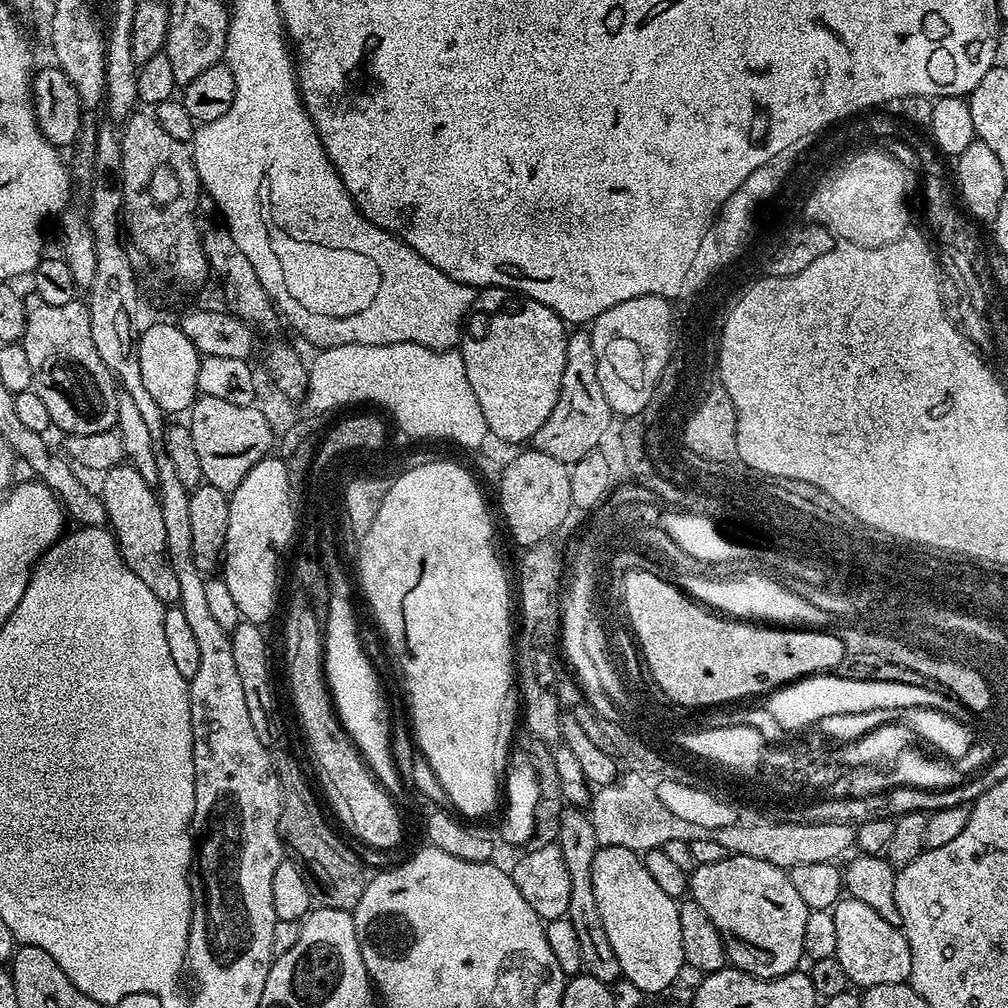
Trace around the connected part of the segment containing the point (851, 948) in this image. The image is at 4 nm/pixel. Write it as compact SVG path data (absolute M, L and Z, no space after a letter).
M851 898L837 900L831 914L834 930L838 934L836 960L842 962L842 970L846 970L849 981L857 989L867 990L907 981L910 974L910 946L900 928L890 926L890 922L885 922L875 910L870 910L866 902Z

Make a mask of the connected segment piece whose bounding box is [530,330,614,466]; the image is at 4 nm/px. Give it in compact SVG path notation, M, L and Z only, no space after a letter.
M573 331L568 337L566 354L568 361L562 374L560 397L554 410L550 410L550 418L542 422L530 444L535 451L550 454L550 458L558 458L558 462L571 466L578 458L599 449L602 433L610 426L614 413L610 402L606 402L606 394L602 394L602 382L598 382L598 358L594 358L591 331Z

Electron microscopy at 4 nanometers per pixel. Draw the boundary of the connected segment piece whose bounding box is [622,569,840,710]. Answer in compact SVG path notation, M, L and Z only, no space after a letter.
M632 569L625 575L622 608L626 614L628 611L628 620L636 631L634 640L644 654L654 683L674 703L687 705L692 710L699 709L699 704L724 706L727 700L743 701L756 692L756 688L768 688L768 684L780 684L780 680L788 680L788 676L827 668L840 660L840 644L828 640L828 636L780 636L780 632L756 632L747 622L739 624L731 620L724 624L720 620L708 620L704 612L696 612L692 604L684 604L672 588L664 588L662 578L641 569Z

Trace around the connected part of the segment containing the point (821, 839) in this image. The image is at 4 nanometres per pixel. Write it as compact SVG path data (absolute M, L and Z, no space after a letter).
M809 824L807 828L769 827L756 828L754 825L718 826L704 832L704 839L718 842L728 854L758 858L782 869L803 866L809 862L836 862L839 856L856 842L856 828L851 824Z

